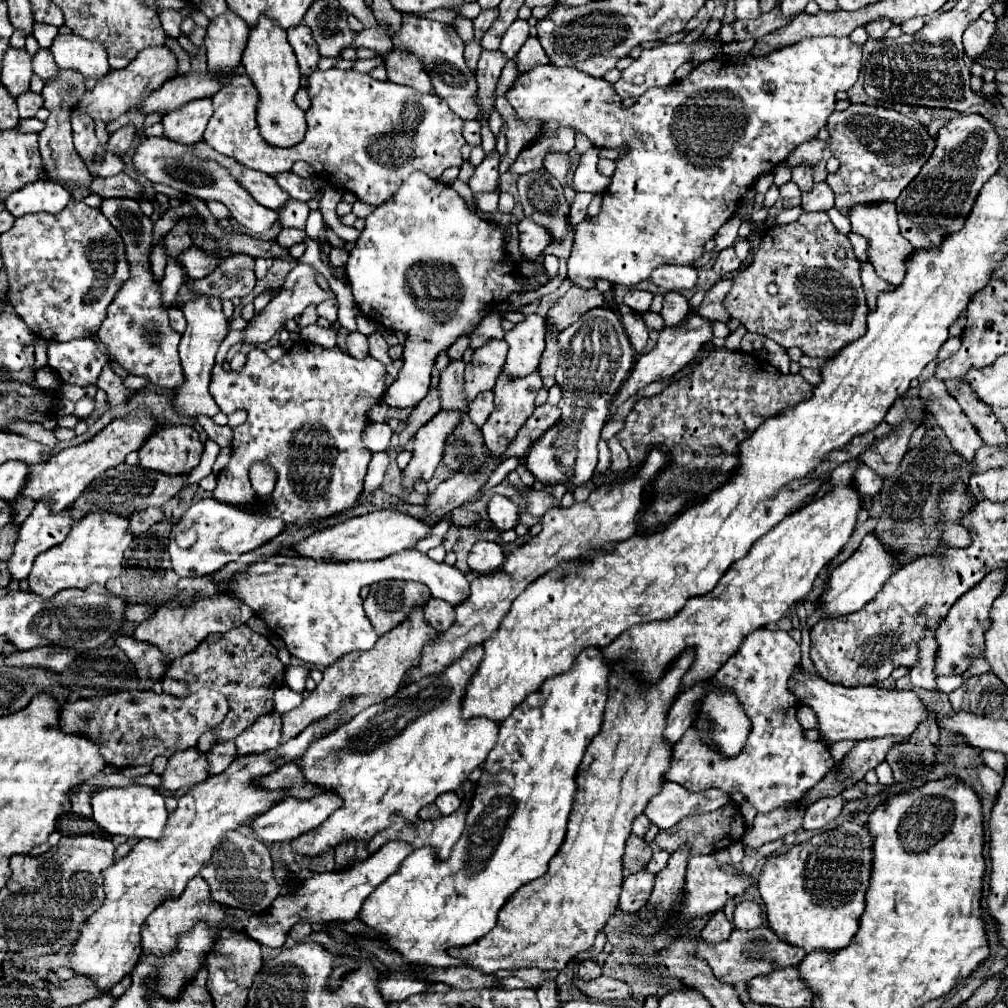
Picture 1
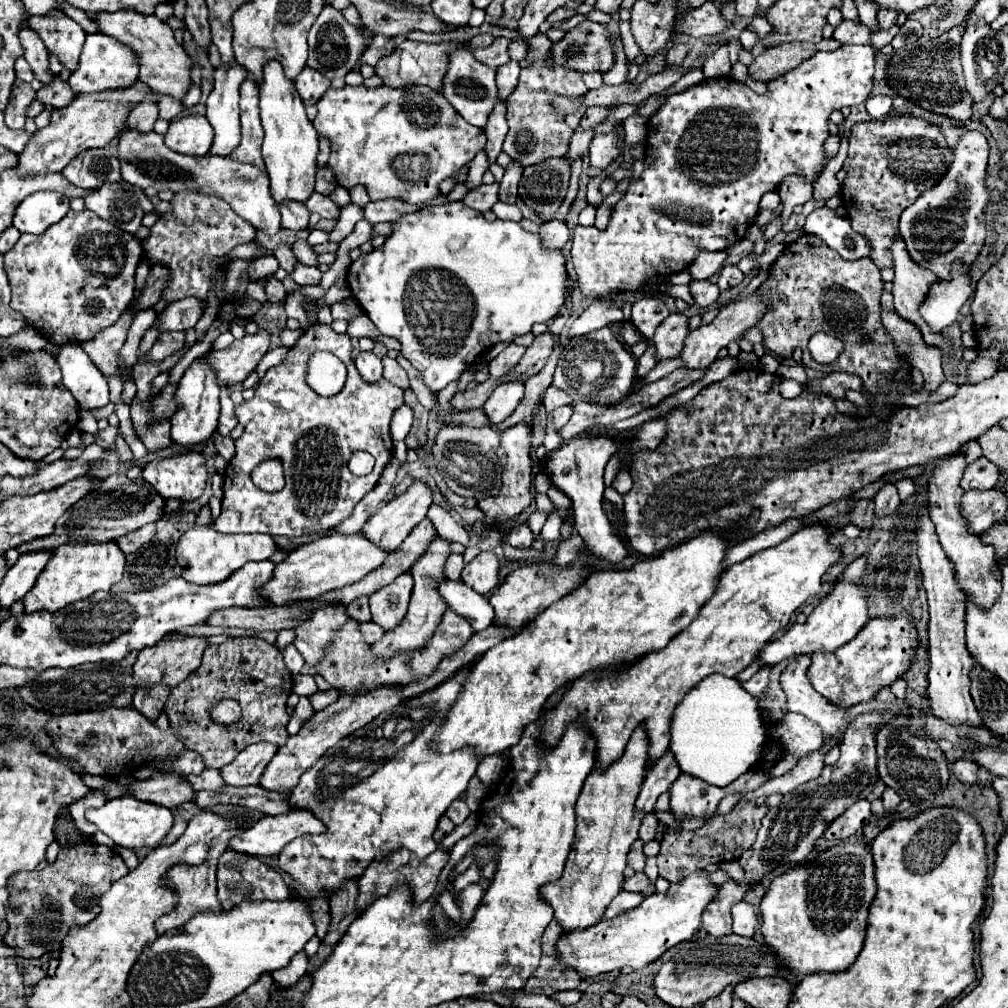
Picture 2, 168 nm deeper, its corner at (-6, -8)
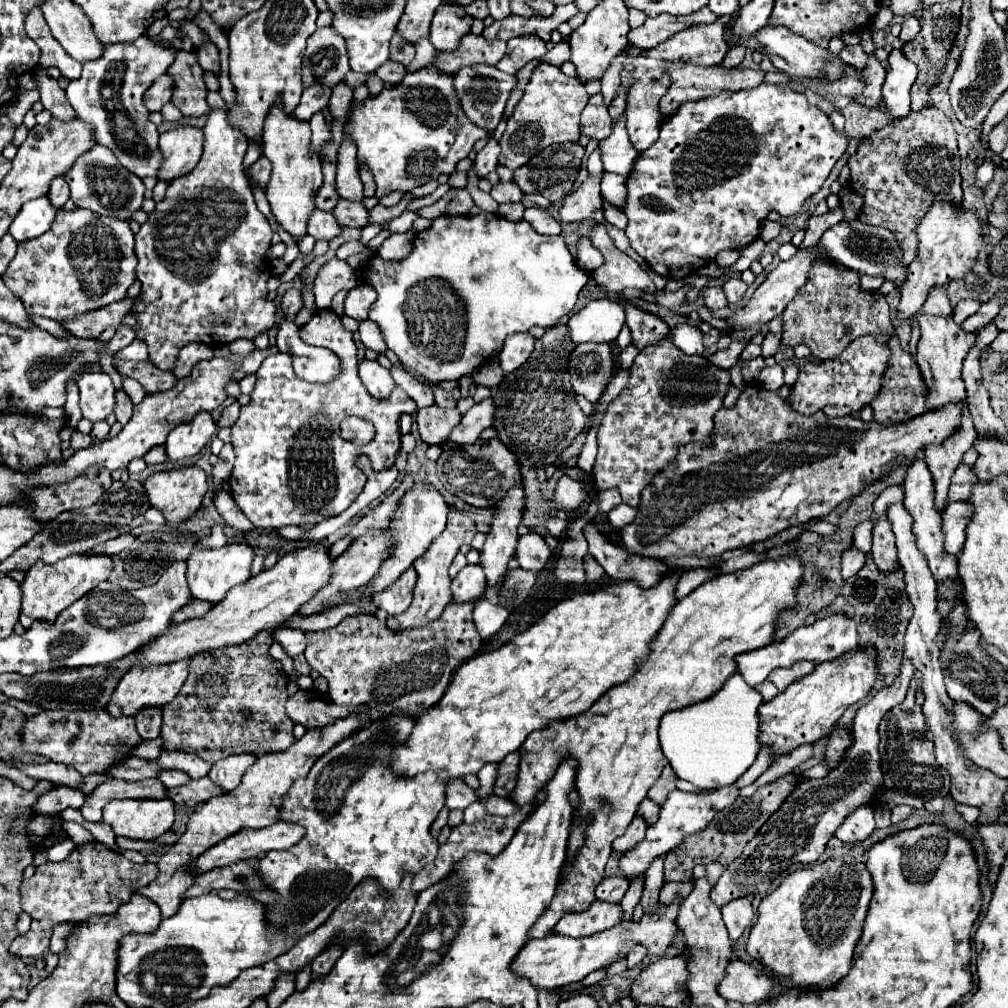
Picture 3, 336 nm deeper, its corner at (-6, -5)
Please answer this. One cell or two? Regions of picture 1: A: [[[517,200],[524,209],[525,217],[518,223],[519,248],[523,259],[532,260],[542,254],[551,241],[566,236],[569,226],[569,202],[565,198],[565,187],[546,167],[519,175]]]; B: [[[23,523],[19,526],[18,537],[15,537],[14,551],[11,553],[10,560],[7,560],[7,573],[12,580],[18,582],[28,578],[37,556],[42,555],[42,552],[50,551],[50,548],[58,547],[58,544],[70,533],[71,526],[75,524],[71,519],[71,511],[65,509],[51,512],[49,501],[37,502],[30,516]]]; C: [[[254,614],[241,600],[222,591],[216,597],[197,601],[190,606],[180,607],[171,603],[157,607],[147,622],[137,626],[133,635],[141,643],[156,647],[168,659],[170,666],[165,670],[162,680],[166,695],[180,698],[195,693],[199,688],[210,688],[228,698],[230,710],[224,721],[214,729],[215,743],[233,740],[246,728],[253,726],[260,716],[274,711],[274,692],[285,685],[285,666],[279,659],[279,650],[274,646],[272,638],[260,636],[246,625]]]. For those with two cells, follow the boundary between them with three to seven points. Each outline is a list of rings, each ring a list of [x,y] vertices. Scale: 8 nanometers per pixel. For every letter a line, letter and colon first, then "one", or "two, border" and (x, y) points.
A: two, border (525, 217), (527, 216), (543, 225), (551, 233), (553, 240)
B: one
C: two, border (245, 625), (231, 627), (224, 632), (208, 635), (191, 651), (177, 657), (170, 663)

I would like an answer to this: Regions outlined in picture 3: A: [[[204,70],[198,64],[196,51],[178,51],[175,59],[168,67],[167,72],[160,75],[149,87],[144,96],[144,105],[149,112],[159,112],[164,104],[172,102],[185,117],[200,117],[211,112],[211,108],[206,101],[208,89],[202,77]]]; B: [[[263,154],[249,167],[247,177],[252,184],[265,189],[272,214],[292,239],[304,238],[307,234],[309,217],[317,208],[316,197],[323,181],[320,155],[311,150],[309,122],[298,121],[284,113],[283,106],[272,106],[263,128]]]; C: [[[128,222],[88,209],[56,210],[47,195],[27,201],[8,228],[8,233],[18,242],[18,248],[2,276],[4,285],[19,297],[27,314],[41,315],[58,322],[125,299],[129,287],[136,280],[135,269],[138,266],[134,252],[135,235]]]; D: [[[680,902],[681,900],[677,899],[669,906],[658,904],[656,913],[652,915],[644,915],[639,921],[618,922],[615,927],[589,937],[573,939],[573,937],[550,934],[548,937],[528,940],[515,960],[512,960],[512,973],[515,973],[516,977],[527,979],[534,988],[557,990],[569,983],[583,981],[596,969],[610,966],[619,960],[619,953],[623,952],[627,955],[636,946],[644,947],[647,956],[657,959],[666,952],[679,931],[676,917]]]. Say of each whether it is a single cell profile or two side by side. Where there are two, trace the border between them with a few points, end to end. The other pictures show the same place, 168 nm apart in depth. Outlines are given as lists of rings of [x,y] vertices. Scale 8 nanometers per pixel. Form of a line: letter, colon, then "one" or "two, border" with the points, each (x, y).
A: two, border (168, 72), (174, 82), (170, 97), (171, 101)
B: two, border (263, 153), (271, 164), (270, 176), (265, 188)
C: two, border (57, 210), (46, 232), (18, 243)
D: one

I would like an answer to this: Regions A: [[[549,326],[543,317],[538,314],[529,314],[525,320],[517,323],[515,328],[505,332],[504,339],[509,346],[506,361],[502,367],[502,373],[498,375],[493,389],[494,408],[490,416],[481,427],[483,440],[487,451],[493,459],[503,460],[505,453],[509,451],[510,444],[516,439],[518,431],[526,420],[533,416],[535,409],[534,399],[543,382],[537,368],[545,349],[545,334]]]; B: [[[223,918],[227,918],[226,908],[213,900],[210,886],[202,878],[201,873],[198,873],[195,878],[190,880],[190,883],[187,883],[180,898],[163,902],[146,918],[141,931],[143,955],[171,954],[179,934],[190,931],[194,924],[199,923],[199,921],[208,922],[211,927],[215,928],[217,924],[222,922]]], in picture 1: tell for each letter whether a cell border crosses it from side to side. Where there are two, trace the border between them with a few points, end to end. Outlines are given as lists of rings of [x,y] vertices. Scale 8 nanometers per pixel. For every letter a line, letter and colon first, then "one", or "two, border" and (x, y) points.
A: two, border (536, 372), (533, 371), (522, 378), (513, 379), (502, 374)
B: one

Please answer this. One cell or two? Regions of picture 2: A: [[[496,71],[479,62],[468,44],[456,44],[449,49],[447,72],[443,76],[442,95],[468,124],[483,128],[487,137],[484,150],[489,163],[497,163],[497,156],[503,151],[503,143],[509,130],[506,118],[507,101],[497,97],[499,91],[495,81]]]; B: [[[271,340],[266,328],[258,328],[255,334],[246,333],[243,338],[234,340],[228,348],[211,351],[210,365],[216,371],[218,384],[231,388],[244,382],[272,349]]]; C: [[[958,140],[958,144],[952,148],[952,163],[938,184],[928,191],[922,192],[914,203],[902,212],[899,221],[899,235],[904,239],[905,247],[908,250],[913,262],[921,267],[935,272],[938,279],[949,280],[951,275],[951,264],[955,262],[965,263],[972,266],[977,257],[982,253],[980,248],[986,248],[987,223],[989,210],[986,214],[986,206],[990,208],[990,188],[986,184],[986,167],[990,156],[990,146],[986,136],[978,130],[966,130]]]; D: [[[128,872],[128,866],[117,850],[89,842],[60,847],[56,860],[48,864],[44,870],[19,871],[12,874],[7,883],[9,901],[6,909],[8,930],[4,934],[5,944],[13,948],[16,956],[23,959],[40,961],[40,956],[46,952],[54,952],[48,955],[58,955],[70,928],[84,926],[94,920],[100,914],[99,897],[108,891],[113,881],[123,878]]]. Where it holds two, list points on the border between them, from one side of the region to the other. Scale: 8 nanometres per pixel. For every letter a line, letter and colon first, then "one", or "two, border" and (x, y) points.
A: two, border (497, 97), (494, 107), (487, 116), (484, 128)
B: one
C: one
D: one

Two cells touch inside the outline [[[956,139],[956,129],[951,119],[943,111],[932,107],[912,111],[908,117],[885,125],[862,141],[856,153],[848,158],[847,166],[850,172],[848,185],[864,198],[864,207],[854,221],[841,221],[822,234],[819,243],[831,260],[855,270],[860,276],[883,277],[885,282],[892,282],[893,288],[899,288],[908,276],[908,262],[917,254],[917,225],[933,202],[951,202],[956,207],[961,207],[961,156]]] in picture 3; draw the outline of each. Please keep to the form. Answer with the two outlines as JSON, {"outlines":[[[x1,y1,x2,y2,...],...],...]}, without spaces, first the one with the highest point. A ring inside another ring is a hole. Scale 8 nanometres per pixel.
{"outlines":[[[924,108,871,133,848,158,848,185,864,198,858,220,889,229,900,244,903,265,917,254,917,225,933,202,951,202,961,207,961,156,956,139,956,129,943,111]],[[858,218,849,222,841,221,825,230,819,243,831,260,855,270,860,276,883,277,885,282,892,282,893,288,899,288,908,276,909,264,902,264,902,250,900,244,897,244,896,236,882,226,868,225]]]}

